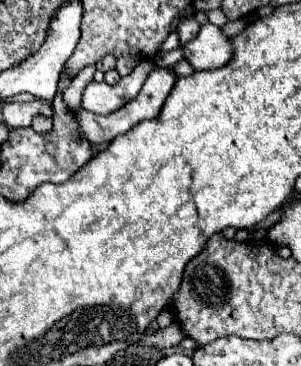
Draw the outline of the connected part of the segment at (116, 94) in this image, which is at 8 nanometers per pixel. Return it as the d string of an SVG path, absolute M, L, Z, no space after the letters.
M141 61L139 67L127 75L127 77L121 77L119 83L115 85L109 85L109 83L97 83L97 81L91 81L83 93L83 109L87 111L93 111L93 113L99 113L99 115L109 115L117 109L121 109L123 105L127 105L129 101L133 101L143 85L143 81L147 79L147 75L151 73L151 69L155 67L155 63L151 61Z

